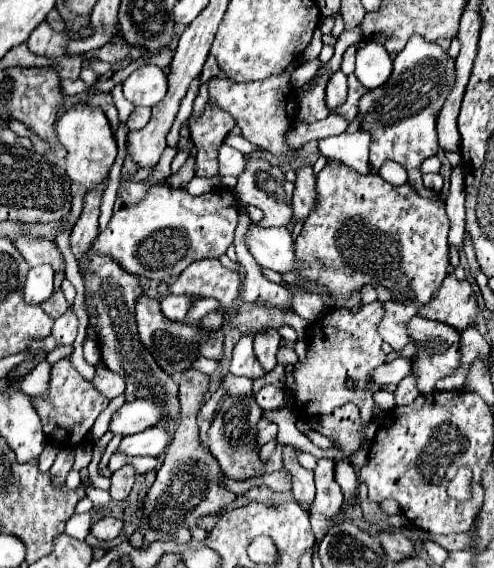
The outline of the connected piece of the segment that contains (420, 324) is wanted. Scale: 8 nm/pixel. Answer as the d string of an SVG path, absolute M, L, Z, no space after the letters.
M412 317L408 321L408 335L410 335L410 343L418 345L416 355L412 357L412 373L418 379L418 391L424 393L432 393L434 385L438 379L452 375L452 371L458 369L460 365L460 333L456 333L456 329L448 329L448 325L432 321L432 319L424 319L424 317Z

